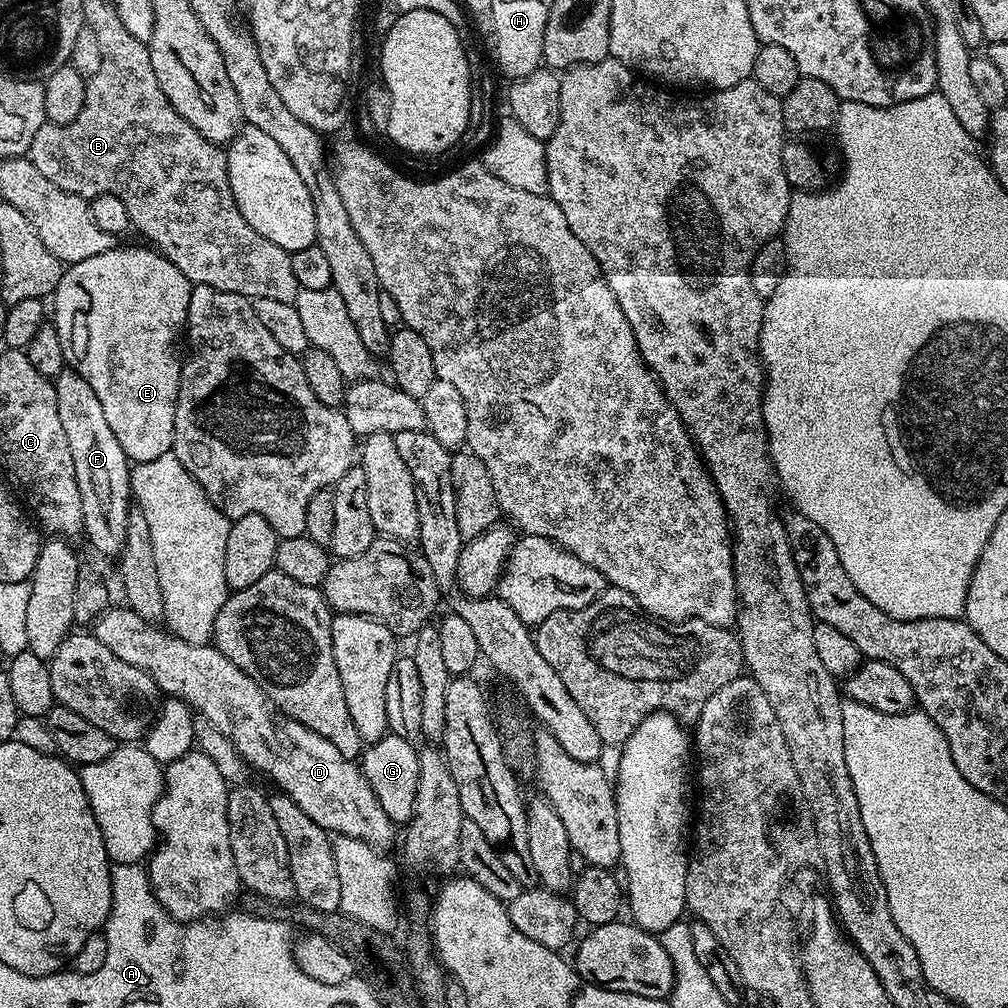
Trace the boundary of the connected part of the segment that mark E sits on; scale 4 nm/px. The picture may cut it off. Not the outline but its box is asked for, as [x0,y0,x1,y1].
[54,246,193,464]

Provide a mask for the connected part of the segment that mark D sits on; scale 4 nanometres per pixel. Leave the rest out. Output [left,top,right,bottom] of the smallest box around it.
[90,606,397,850]

